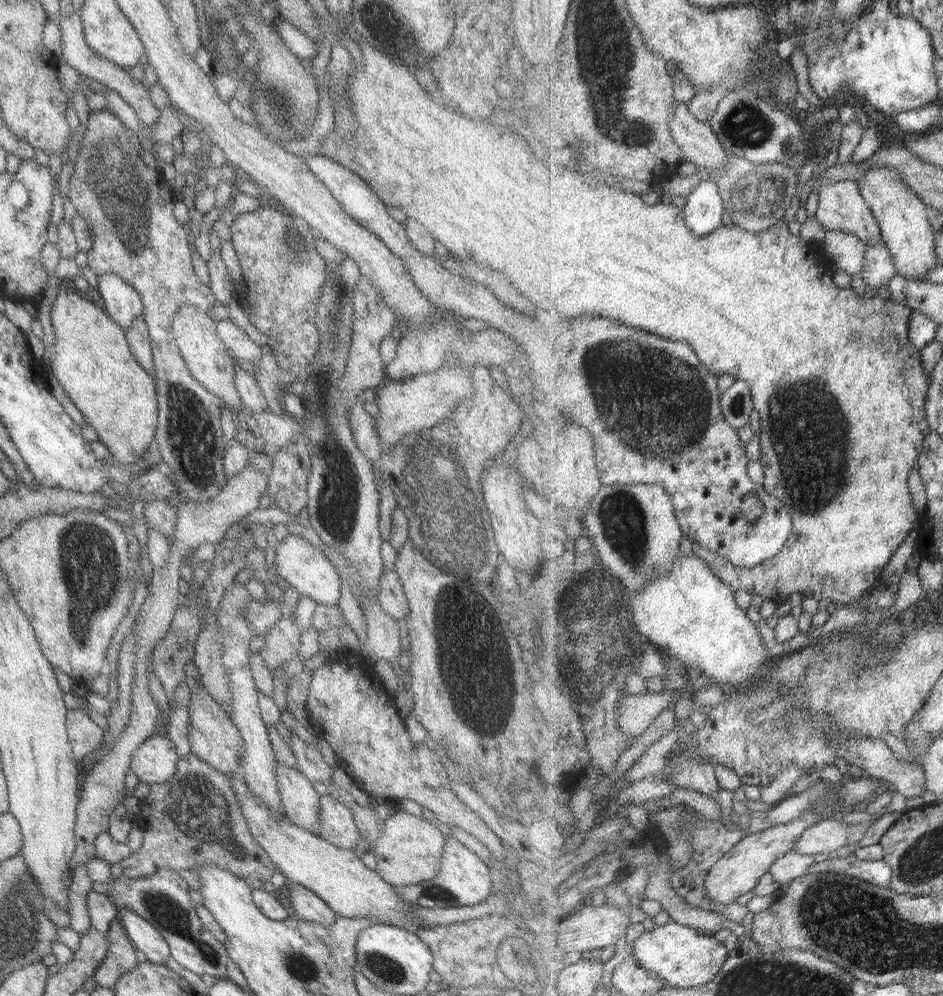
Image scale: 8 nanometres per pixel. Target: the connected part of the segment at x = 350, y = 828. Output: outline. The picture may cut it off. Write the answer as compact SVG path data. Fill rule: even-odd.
M319 795L318 834L337 848L352 849L359 842L360 834L351 811L329 795Z

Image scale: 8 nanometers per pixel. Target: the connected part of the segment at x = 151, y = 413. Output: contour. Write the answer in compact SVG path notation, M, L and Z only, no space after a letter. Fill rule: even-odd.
M62 284L51 305L50 325L53 340L48 348L48 376L54 376L67 398L79 410L84 421L97 433L97 440L111 453L117 464L127 467L137 462L153 440L156 429L156 388L151 378L131 356L124 332L87 295Z

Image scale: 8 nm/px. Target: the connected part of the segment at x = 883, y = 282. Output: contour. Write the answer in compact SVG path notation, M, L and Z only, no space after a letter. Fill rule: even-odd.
M885 242L867 244L863 264L864 271L861 276L875 289L889 286L894 276L898 275L897 267Z

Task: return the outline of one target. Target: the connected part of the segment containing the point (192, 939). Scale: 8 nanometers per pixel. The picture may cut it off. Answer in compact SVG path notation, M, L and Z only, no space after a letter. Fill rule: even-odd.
M159 869L146 877L127 878L120 875L111 880L111 888L106 895L118 912L120 908L124 908L140 916L145 922L151 923L165 939L169 955L179 966L199 976L207 974L217 979L226 978L225 964L229 957L225 947L202 927L202 922L194 909L195 904L189 899L188 884L178 872Z

